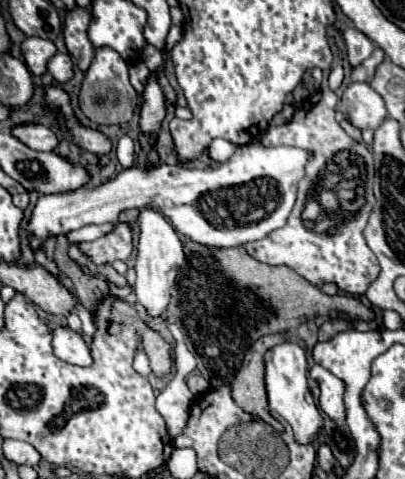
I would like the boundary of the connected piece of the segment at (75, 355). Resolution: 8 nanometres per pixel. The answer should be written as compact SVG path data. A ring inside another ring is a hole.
M58 327L52 331L52 347L54 347L54 355L66 363L78 365L78 367L88 367L92 365L92 357L90 357L90 349L86 345L86 341L74 333L70 327Z

